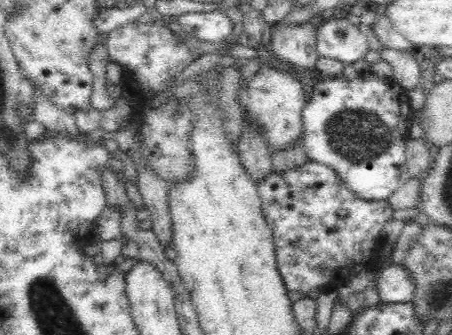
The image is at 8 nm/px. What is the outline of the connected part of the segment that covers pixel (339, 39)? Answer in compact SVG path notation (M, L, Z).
M329 16L317 27L316 46L319 56L334 58L344 64L360 60L368 50L368 42L360 33L356 20Z

